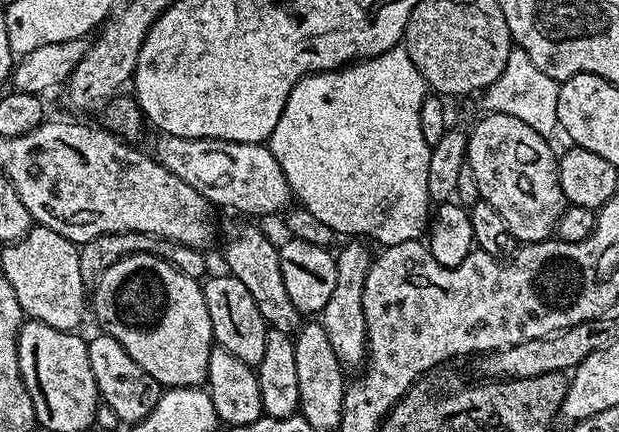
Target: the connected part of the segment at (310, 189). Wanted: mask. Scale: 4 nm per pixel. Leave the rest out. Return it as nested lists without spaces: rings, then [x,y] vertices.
[[[401,45],[375,55],[372,59],[360,59],[346,67],[340,67],[338,71],[317,71],[314,75],[306,75],[300,79],[293,93],[289,93],[285,101],[281,121],[277,121],[277,129],[273,129],[269,146],[273,157],[277,157],[277,165],[281,165],[287,183],[291,186],[292,196],[296,200],[300,199],[298,202],[301,207],[313,213],[322,224],[327,225],[339,237],[376,239],[383,247],[401,245],[405,241],[414,239],[422,240],[428,230],[429,208],[432,206],[429,197],[429,157],[432,144],[427,143],[425,137],[421,137],[421,101],[427,94],[429,94],[427,83],[421,77],[417,65],[413,65],[409,53]]]

